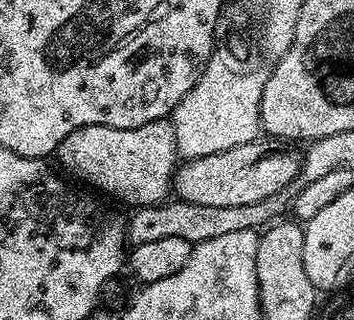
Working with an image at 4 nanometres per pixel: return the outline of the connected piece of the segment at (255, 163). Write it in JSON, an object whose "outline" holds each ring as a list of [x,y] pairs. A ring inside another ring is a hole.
{"outline":[[[255,140],[248,144],[236,144],[236,148],[228,148],[224,152],[212,152],[212,156],[183,161],[174,171],[173,193],[188,204],[205,204],[211,208],[229,208],[239,204],[256,204],[256,200],[264,200],[265,197],[280,192],[288,183],[299,177],[299,155],[294,155],[290,150],[281,150],[278,147],[281,145],[275,144],[273,141],[262,141]]]}

